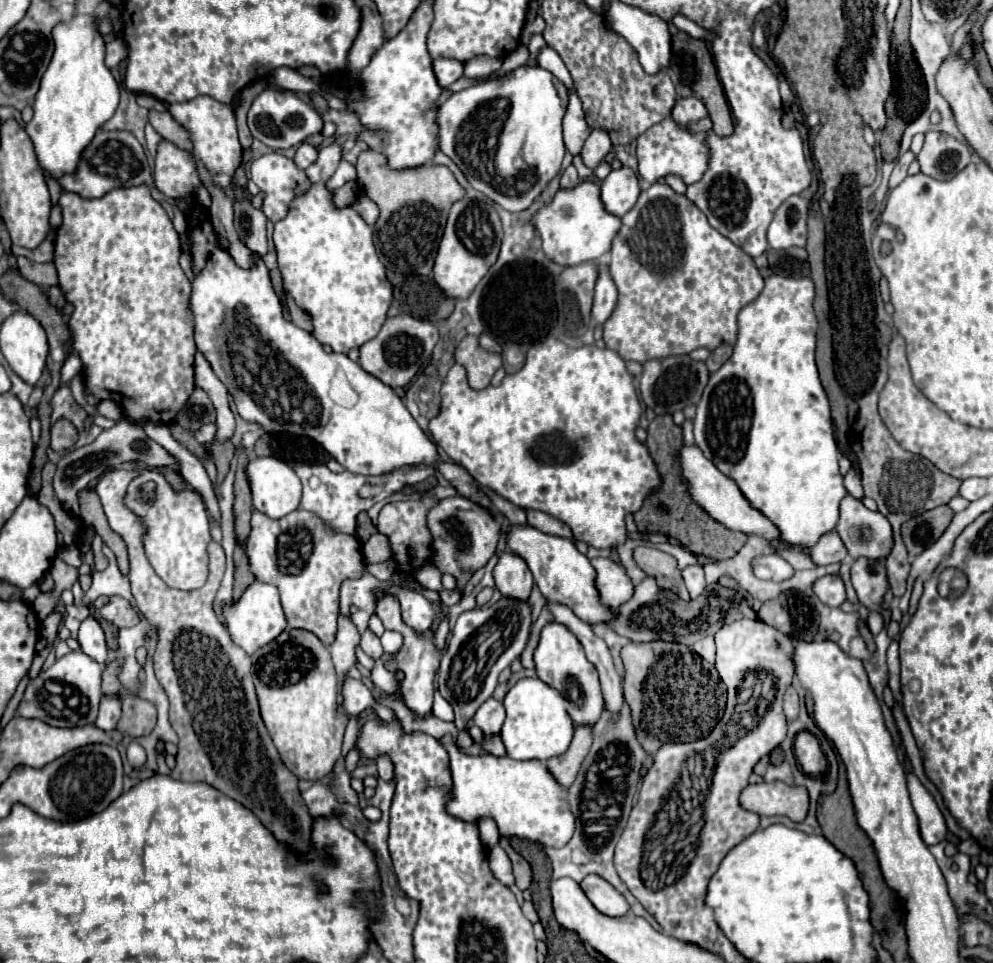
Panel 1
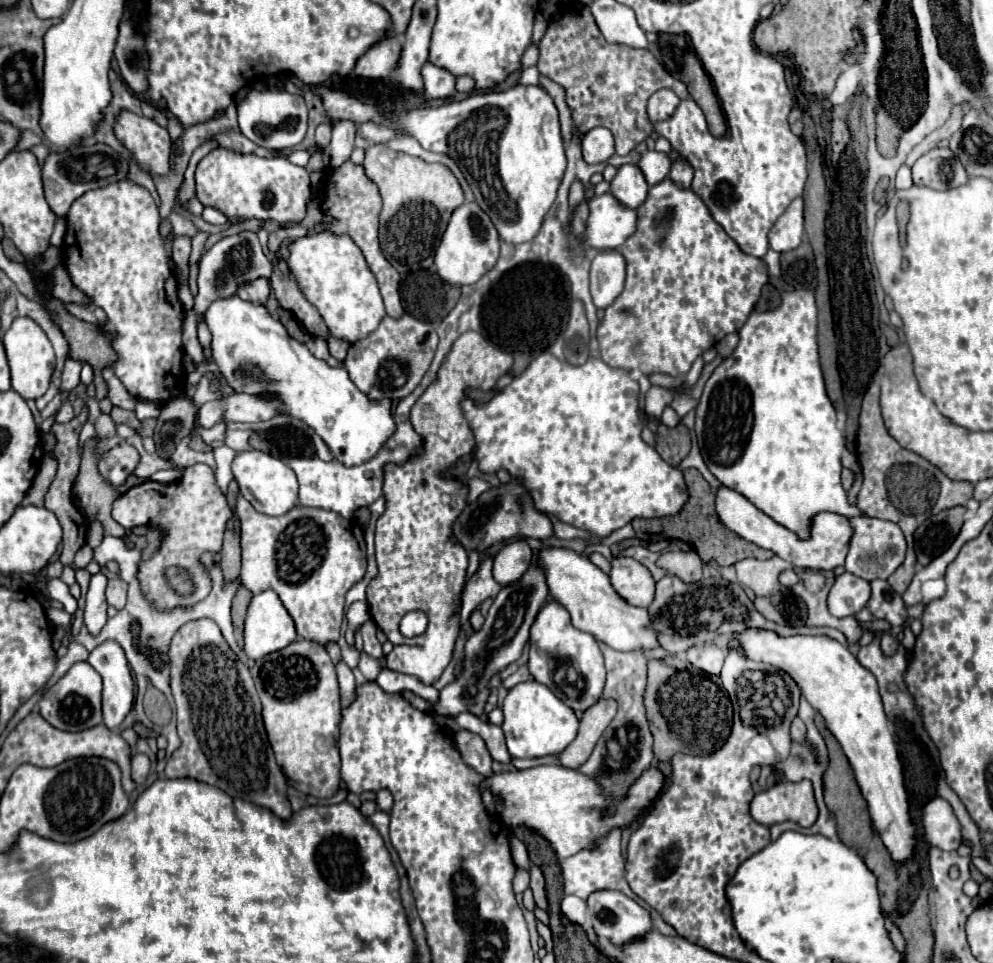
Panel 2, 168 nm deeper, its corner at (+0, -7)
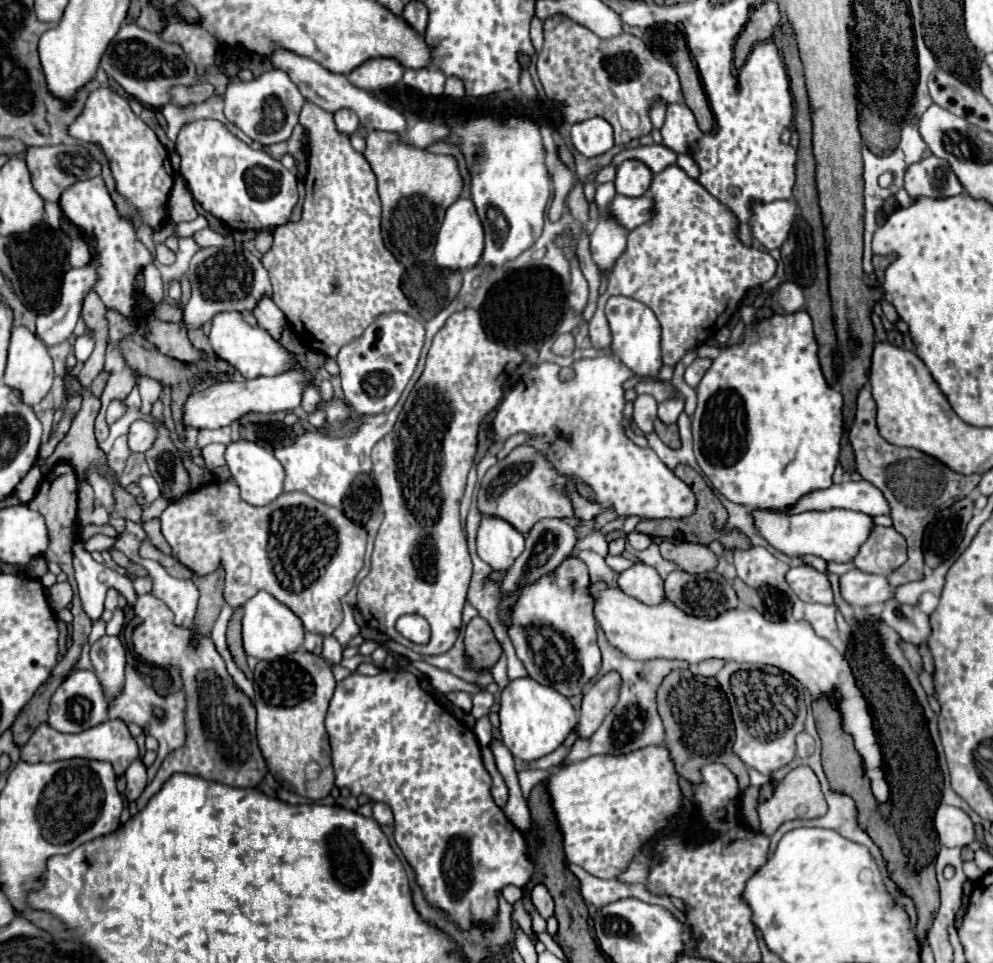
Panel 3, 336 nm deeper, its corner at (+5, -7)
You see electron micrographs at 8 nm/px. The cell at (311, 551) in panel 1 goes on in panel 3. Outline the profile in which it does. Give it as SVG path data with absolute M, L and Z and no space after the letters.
M227 479L227 481L211 481L211 483L203 485L203 487L199 487L197 491L191 491L191 493L187 493L187 495L183 495L179 501L169 503L169 507L161 513L161 533L163 533L163 537L167 539L167 543L171 545L173 555L175 555L185 567L189 567L193 573L197 573L197 575L207 575L207 573L217 571L217 569L223 569L223 571L225 571L223 599L225 599L225 603L229 603L233 609L243 607L259 589L263 589L263 591L269 591L277 601L281 601L283 605L287 605L287 607L303 621L305 631L319 633L319 635L331 635L331 633L335 631L335 627L343 621L341 597L351 591L353 581L355 581L355 575L363 569L363 557L365 557L365 545L367 545L367 531L365 531L361 525L355 525L351 519L347 519L341 509L335 509L335 507L331 507L331 505L325 505L325 503L321 503L321 501L315 501L313 497L307 497L307 493L299 493L299 491L281 493L271 505L253 507L253 505L245 503L245 501L239 497L239 487L235 485L233 479Z

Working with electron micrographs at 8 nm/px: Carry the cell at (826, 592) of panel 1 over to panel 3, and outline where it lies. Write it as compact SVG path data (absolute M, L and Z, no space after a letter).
M851 569L841 577L841 595L851 605L867 607L893 599L895 591L891 589L887 577Z

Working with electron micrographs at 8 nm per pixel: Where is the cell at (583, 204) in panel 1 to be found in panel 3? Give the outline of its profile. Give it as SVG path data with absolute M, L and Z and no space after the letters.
M617 195L611 205L609 205L609 213L613 217L617 217L617 221L621 225L625 225L627 229L635 229L643 223L647 223L653 213L655 213L655 203L651 201L651 195L643 195L643 197L623 197Z

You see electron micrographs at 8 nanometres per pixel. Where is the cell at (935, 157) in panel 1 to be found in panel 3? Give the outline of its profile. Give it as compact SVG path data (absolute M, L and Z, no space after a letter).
M929 155L923 161L911 165L905 175L905 191L911 199L915 197L931 197L931 199L943 199L943 197L955 197L963 193L963 187L955 173L951 171L949 163Z

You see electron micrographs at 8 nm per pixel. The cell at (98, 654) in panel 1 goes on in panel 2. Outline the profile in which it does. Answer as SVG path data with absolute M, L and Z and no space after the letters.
M102 573L92 575L90 589L86 595L86 607L84 607L84 625L90 631L90 635L98 635L106 623L108 605L104 599L104 589L106 589L106 577Z

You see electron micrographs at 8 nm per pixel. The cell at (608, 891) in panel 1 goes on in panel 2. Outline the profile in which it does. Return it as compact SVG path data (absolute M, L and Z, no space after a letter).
M602 889L588 897L594 931L598 937L622 945L650 931L650 915L620 891Z

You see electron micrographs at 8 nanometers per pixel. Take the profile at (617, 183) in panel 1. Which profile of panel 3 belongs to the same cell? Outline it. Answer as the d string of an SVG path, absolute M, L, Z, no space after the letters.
M629 159L617 167L615 189L617 193L627 197L641 197L649 191L651 179L653 179L653 173L645 163L637 159Z

